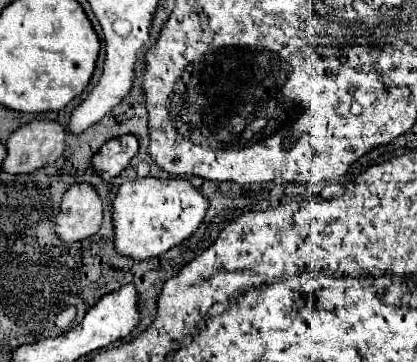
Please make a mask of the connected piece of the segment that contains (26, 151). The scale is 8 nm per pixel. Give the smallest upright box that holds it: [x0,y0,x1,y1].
[2,119,66,173]

